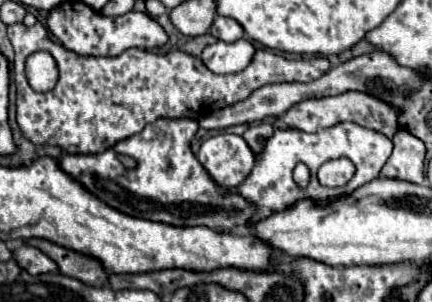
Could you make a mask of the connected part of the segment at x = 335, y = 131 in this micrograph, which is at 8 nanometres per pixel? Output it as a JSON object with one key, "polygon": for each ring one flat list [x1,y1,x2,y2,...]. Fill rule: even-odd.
{"polygon":[[343,122,343,124,337,124,333,128,321,130,317,134,305,134,305,132,299,132,299,130,275,130,275,134,265,142,265,150,255,160,255,166,253,166,251,174,239,186,239,194,243,198,247,198,249,202,255,202,255,206,261,204,267,210,283,210,283,208,291,206,293,202,297,202,303,196,323,198,325,200,329,196,349,194,357,186,365,184,365,182,371,182,371,180,375,180,379,176,379,172,381,172,383,164,387,162,391,150,393,150,393,144,391,144,391,140,387,136,383,136,383,134,379,134,375,130,357,126,353,122],[343,156,349,158,355,164,355,168,357,168,355,176,341,188,327,188,327,186,321,188,321,184,317,180,319,166,323,162,327,162,327,160,343,158],[299,162,307,164,309,170,311,170,311,180,309,180,309,186,305,190,301,190,293,182,293,168]]}

